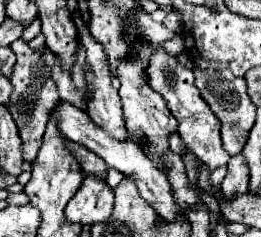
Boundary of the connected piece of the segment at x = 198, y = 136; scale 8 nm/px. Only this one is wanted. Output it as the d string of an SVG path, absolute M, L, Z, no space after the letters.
M165 48L155 50L143 70L145 70L145 76L147 76L149 88L163 96L163 100L167 102L167 108L177 118L177 122L179 122L177 130L179 130L183 142L189 146L189 150L201 162L205 162L209 166L209 170L215 170L217 166L227 164L231 156L225 154L225 150L221 148L221 132L219 132L217 116L209 110L209 106L201 98L201 94L197 92L197 88L193 84L193 80L195 80L193 70L181 66L179 60L177 60L177 56L169 56L165 52Z

